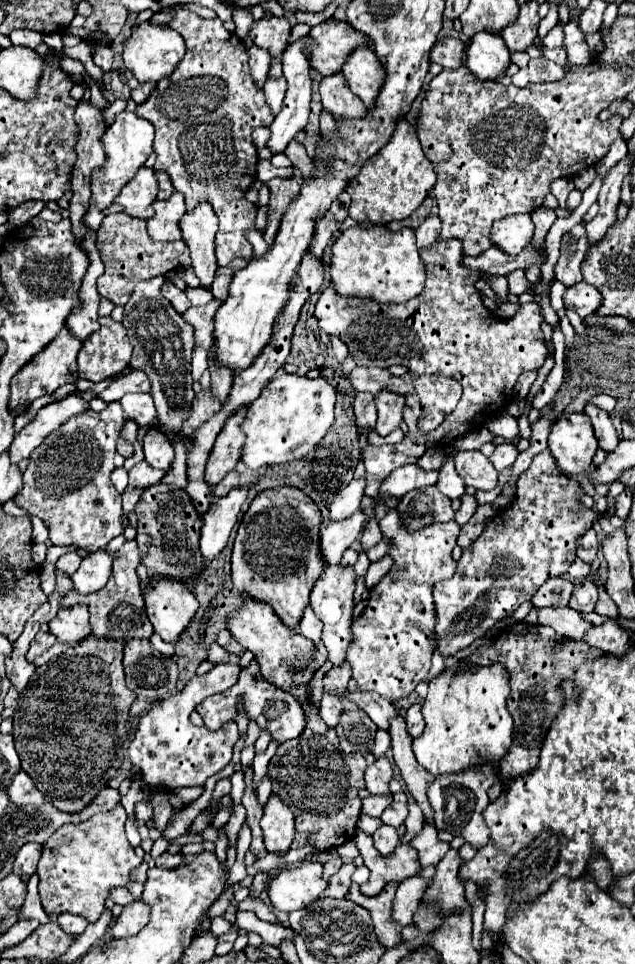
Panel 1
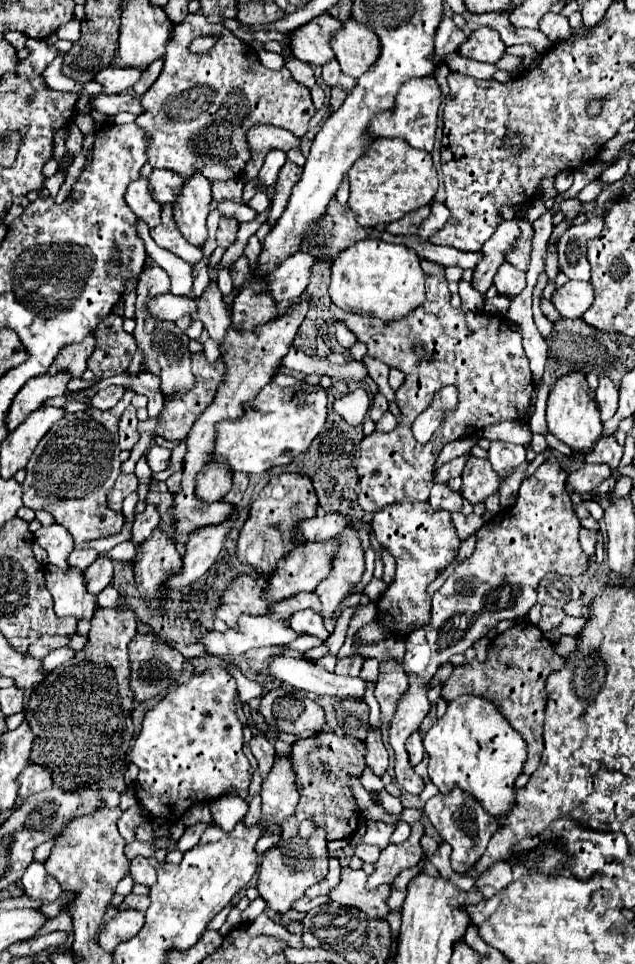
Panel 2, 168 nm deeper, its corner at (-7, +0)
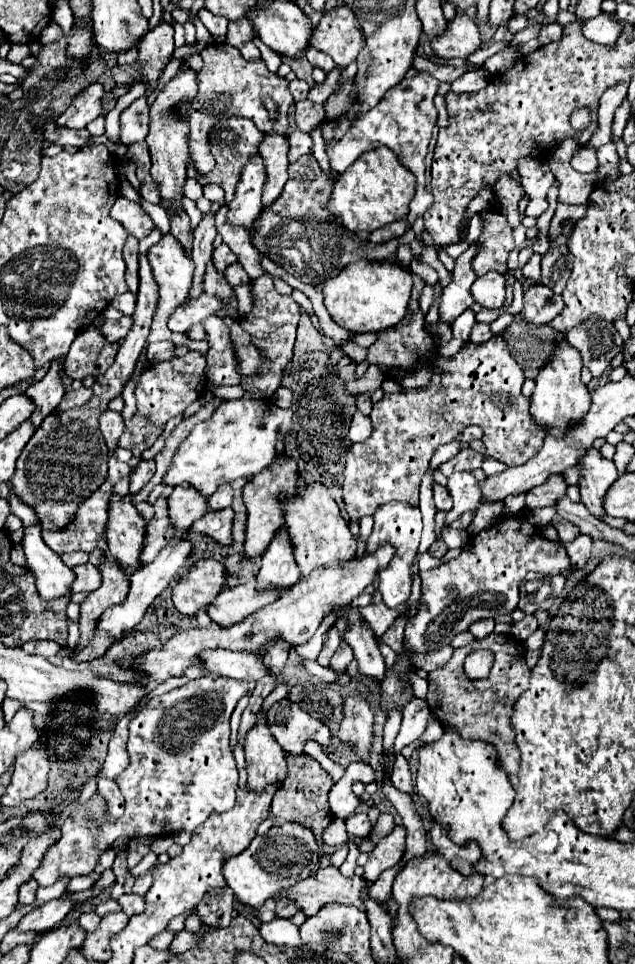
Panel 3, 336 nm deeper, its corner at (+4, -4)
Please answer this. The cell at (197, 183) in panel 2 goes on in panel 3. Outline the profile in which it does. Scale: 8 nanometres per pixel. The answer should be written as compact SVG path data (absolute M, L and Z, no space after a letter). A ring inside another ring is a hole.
M190 68L186 72L178 72L166 88L158 94L154 104L150 106L150 132L146 136L146 144L150 148L152 156L152 178L158 184L160 198L168 204L168 214L180 214L184 212L182 198L184 198L184 184L186 184L186 172L188 172L188 160L190 160L190 146L188 146L188 120L186 116L176 118L174 108L180 106L182 100L192 100L196 94L196 72Z

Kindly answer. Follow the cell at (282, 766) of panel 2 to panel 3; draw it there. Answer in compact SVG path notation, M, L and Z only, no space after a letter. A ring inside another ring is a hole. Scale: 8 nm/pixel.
M258 714L256 726L248 732L244 742L246 752L246 770L248 770L248 788L262 792L268 784L278 784L286 780L288 766L282 746L274 742L274 736L266 728L264 714Z

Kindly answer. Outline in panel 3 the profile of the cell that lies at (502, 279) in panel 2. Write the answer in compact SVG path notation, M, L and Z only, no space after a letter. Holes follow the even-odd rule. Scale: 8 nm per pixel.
M484 274L478 276L476 282L472 284L472 296L478 304L484 308L500 308L504 298L506 298L506 288L504 288L504 274Z

